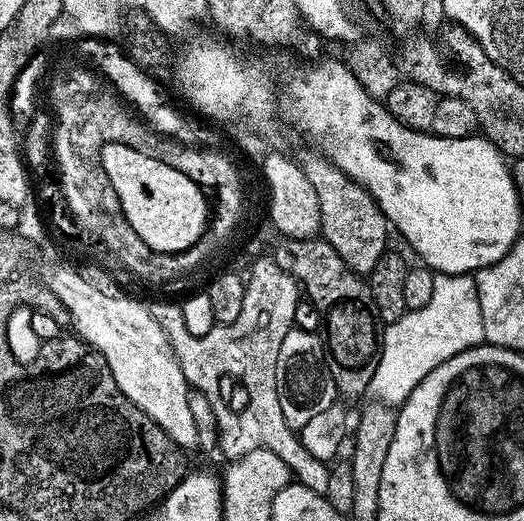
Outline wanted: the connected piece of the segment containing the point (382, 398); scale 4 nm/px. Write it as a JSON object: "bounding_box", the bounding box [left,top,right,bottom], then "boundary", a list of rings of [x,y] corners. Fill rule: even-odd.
{"bounding_box":[368,273,484,408],"boundary":[[[436,273],[427,306],[407,311],[398,321],[388,323],[381,336],[380,352],[374,363],[368,395],[391,408],[401,406],[413,388],[445,360],[484,343],[484,318],[475,279],[468,274]]]}

